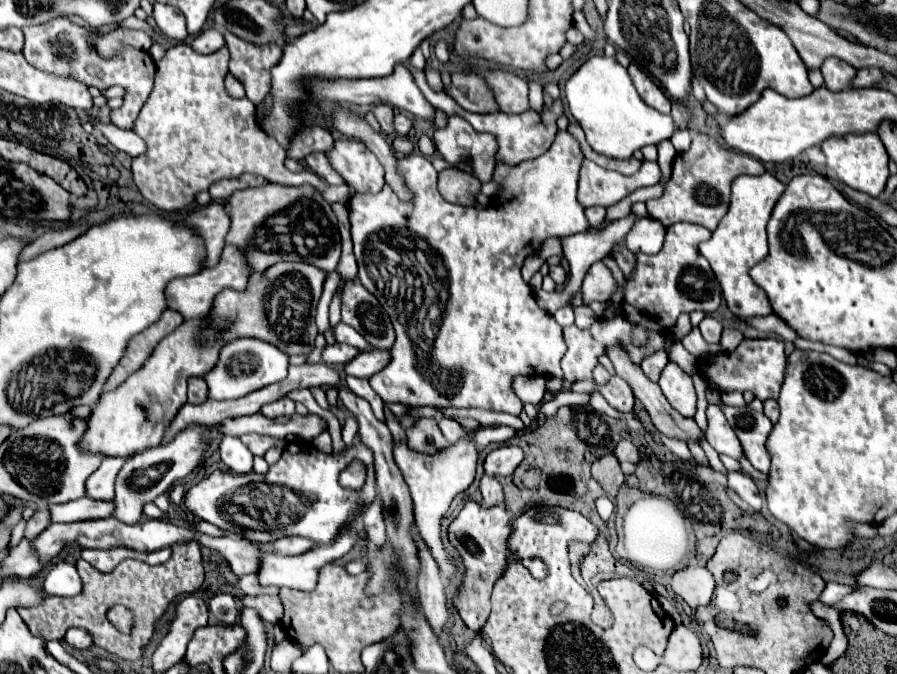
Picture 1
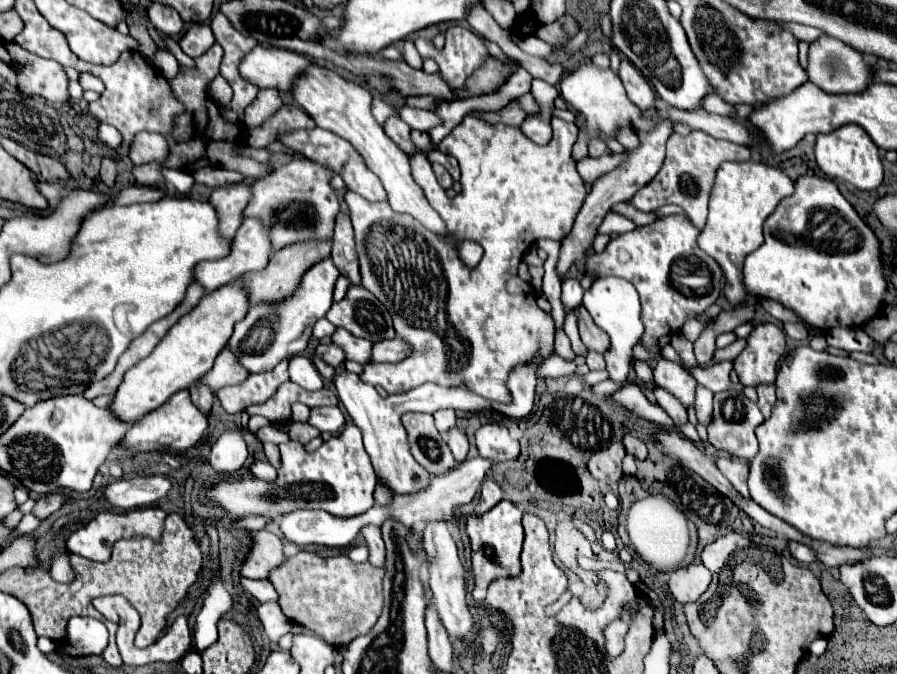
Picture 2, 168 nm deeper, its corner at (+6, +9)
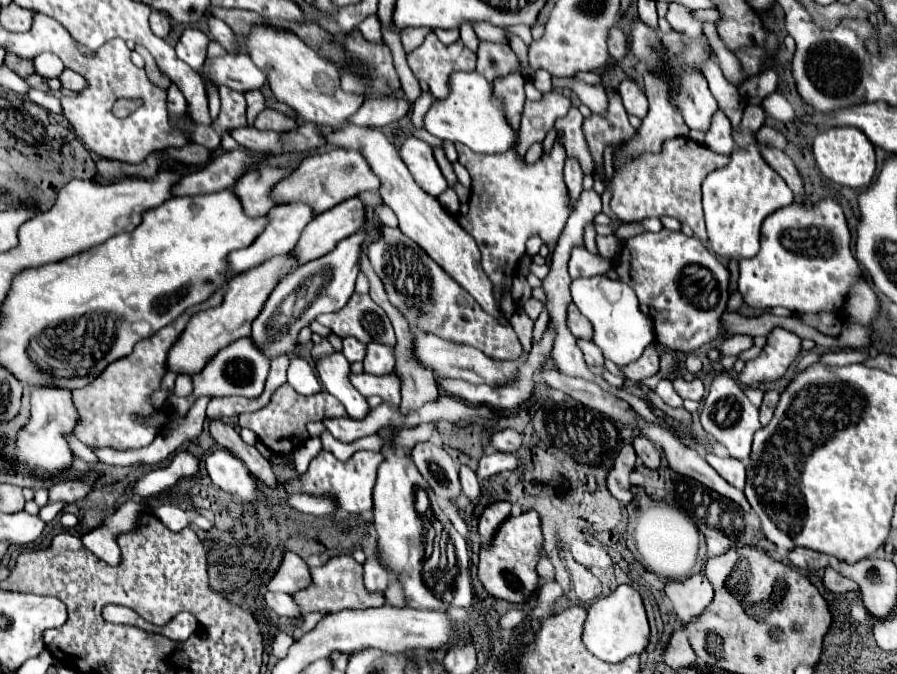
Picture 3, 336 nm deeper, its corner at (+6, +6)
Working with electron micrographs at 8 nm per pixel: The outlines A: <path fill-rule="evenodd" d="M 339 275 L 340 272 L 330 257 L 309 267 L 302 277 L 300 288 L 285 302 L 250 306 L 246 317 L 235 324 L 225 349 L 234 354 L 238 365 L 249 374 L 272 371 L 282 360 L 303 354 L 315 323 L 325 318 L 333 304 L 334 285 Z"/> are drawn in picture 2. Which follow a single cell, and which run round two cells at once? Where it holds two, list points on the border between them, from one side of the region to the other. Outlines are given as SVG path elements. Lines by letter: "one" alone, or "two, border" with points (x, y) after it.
A: one

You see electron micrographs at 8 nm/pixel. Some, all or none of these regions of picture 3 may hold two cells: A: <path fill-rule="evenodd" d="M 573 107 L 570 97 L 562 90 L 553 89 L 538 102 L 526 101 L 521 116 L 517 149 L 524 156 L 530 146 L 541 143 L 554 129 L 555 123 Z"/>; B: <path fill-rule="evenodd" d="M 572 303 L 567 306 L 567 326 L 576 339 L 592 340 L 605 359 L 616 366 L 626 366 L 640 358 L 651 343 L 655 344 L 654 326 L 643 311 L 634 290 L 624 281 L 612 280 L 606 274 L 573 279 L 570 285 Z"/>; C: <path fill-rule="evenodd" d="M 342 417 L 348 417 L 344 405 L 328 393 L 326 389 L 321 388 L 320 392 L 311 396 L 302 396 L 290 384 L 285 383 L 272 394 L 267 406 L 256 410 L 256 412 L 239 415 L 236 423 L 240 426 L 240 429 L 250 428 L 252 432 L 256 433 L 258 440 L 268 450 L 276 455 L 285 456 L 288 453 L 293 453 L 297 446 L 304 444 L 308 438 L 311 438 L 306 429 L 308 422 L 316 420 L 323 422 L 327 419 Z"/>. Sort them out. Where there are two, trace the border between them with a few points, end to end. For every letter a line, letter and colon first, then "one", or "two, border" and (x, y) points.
A: one
B: two, border (573, 302), (576, 309), (589, 322), (592, 330), (592, 339)
C: one

